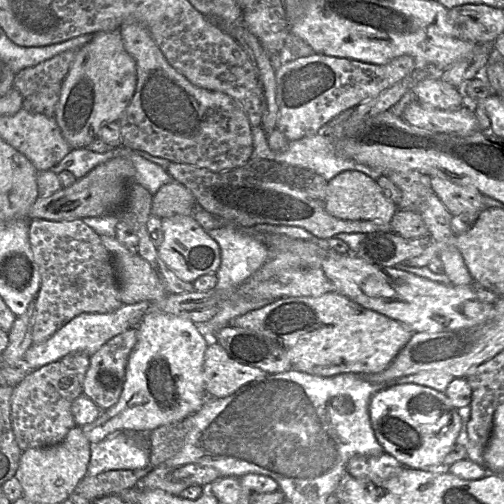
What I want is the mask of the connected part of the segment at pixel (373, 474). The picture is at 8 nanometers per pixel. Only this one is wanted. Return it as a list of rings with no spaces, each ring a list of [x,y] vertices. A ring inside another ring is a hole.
[[[383,452],[375,456],[355,455],[347,462],[346,470],[356,479],[382,484],[404,467],[395,457]]]

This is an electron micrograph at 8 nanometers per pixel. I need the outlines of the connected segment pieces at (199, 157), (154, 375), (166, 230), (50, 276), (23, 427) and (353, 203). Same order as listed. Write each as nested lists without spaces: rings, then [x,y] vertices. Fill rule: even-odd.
[[[127,22],[120,27],[119,32],[126,51],[135,60],[137,70],[134,95],[117,120],[122,146],[212,172],[232,170],[247,163],[253,152],[253,135],[252,126],[242,106],[227,94],[192,84],[168,63],[148,29],[140,23]]]
[[[148,310],[137,328],[137,343],[126,368],[126,380],[118,402],[82,431],[91,444],[119,432],[148,433],[157,427],[182,421],[198,412],[206,400],[203,364],[207,338],[187,319],[159,310]]]
[[[193,215],[163,218],[161,224],[164,238],[157,247],[158,254],[179,279],[193,283],[200,276],[216,273],[221,263],[219,245],[196,222]]]
[[[82,219],[29,220],[29,243],[41,276],[40,288],[34,299],[35,313],[32,324],[34,344],[46,341],[81,313],[109,313],[123,305],[119,299],[119,282],[114,266],[114,256],[104,247],[100,235]]]
[[[75,351],[56,362],[29,371],[14,387],[11,424],[16,443],[22,452],[30,448],[55,445],[76,426],[71,407],[83,394],[83,383],[89,366],[90,356],[85,352]]]
[[[344,171],[327,182],[325,210],[331,216],[341,220],[387,224],[390,223],[398,207],[385,197],[375,180],[357,171]]]

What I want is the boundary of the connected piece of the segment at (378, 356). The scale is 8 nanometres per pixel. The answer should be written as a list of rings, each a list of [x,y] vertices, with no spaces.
[[[325,293],[318,297],[280,298],[236,317],[230,326],[251,330],[279,344],[286,352],[292,369],[326,378],[343,373],[363,374],[383,371],[413,334],[402,323],[365,309],[349,298],[336,293]]]

